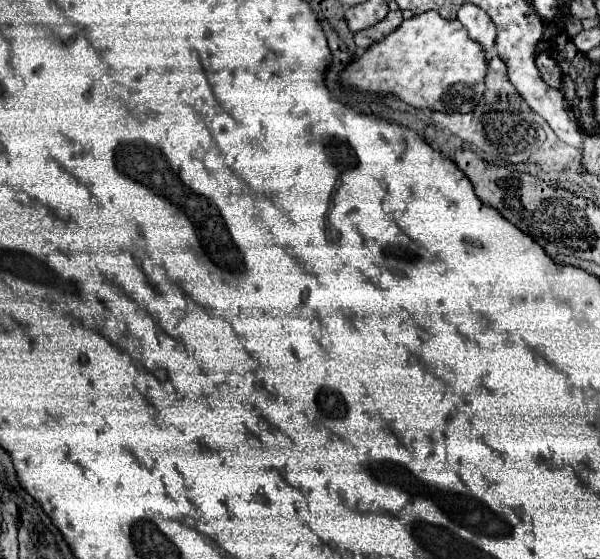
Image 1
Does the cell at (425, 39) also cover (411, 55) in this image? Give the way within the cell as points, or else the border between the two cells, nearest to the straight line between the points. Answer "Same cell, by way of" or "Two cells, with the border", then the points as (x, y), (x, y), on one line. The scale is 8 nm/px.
Same cell, by way of (428, 50)

